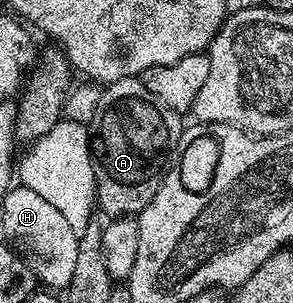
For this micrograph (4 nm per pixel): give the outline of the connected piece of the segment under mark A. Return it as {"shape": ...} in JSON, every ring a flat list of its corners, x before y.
{"shape":[[127,76,121,80,115,80,101,91,100,101,98,102,96,113,90,125,90,147,92,150,92,169,96,175,96,203,99,211,102,210,105,212,105,217,115,218,117,216,130,216,136,218,139,217,142,209,151,202,156,191,160,189,162,173,169,163,176,143,180,140,180,133,182,131,182,123,180,124,180,120,182,120,181,113,170,110,166,106,162,106,162,102,158,102,158,98,154,98,154,94,150,94,150,90,146,90,143,79]]}

